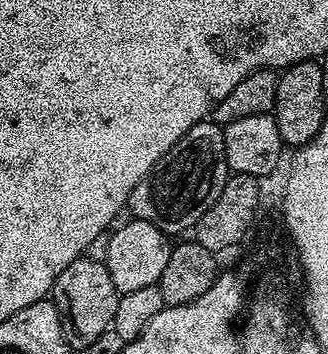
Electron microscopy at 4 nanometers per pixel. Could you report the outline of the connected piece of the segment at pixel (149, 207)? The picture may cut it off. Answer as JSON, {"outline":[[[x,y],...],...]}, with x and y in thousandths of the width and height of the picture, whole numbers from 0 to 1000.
{"outline":[[[649,339],[604,345],[573,362],[573,373],[561,373],[530,415],[460,475],[451,497],[402,531],[393,602],[463,630],[509,667],[588,653],[610,610],[659,576],[659,554],[671,554],[671,531],[683,531],[695,500],[677,373],[680,359]]]}

